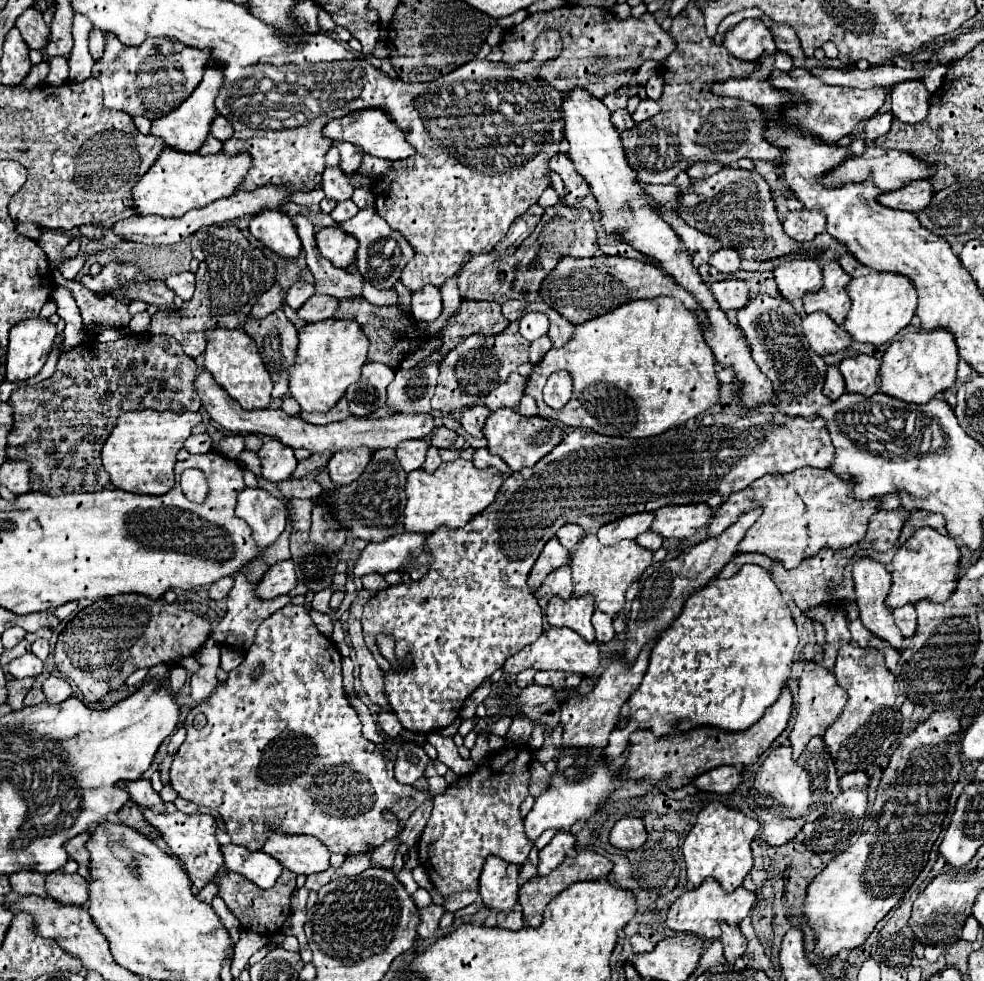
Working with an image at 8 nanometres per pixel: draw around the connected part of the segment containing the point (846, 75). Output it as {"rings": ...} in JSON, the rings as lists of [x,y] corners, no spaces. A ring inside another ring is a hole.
{"rings":[[[893,64],[871,66],[869,70],[835,70],[835,68],[815,68],[813,76],[825,84],[833,86],[853,86],[853,88],[877,88],[895,86],[905,80],[921,80],[917,70],[903,70]]]}

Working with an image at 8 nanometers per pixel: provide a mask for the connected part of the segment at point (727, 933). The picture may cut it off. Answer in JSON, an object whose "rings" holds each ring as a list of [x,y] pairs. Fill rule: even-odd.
{"rings":[[[721,924],[721,942],[723,942],[723,954],[727,958],[727,962],[735,962],[739,956],[745,954],[747,948],[747,940],[741,934],[741,930],[737,926],[729,926],[729,924]]]}

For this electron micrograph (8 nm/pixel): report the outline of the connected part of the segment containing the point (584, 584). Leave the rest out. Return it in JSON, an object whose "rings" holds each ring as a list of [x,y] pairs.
{"rings":[[[595,534],[585,536],[573,556],[571,556],[571,570],[573,570],[573,594],[575,596],[593,596],[595,598],[595,608],[609,614],[617,616],[623,606],[625,606],[625,592],[629,584],[645,572],[645,568],[651,564],[653,552],[647,552],[645,548],[639,548],[633,540],[621,540],[615,546],[601,546]]]}

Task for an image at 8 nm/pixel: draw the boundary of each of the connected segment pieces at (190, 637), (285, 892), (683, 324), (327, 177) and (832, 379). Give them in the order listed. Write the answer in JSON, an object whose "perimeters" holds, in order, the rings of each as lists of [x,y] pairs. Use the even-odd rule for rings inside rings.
{"perimeters":[[[[119,594],[113,598],[103,598],[87,608],[83,608],[75,618],[71,618],[65,630],[59,634],[55,644],[55,664],[57,670],[73,680],[83,692],[87,702],[97,702],[107,692],[125,684],[127,676],[139,668],[151,668],[159,662],[173,662],[179,656],[195,656],[199,646],[209,638],[211,624],[209,620],[195,616],[193,612],[181,610],[175,604],[161,600],[151,600],[141,594]]],[[[283,870],[279,880],[275,882],[275,886],[269,890],[255,888],[255,884],[251,884],[251,882],[243,880],[243,876],[231,874],[231,872],[219,872],[213,882],[219,886],[219,896],[225,900],[227,908],[233,912],[233,916],[237,916],[237,920],[241,922],[243,928],[269,936],[269,934],[277,934],[283,928],[283,922],[287,920],[287,916],[291,914],[291,894],[295,892],[295,878],[297,876],[293,872]]],[[[659,296],[653,300],[627,302],[621,308],[575,326],[575,338],[569,344],[563,348],[551,348],[543,360],[533,366],[525,394],[535,398],[543,418],[555,418],[565,426],[587,428],[605,436],[649,438],[663,434],[673,426],[681,426],[689,418],[695,418],[707,408],[715,406],[719,396],[719,380],[715,374],[713,352],[703,340],[693,312],[689,312],[677,298]],[[559,370],[571,374],[573,394],[561,410],[553,410],[543,402],[541,390],[547,378]]],[[[339,166],[337,168],[325,168],[325,172],[323,172],[321,188],[323,188],[327,198],[349,200],[353,196],[353,188],[357,188],[357,186],[359,186],[357,174],[355,174],[355,178],[347,178]]],[[[835,366],[827,368],[827,380],[823,386],[823,394],[831,400],[837,400],[841,394],[845,392],[845,384],[843,384],[843,376]]]]}

